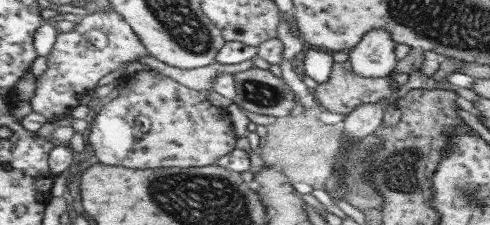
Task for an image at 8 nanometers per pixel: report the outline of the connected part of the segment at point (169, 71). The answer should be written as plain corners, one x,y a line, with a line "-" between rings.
151,55
139,56
137,62
143,64
148,69
155,70
169,78
175,79
177,82
180,82
193,90
201,91
208,89
213,90
213,81
215,81
215,77
223,75
223,73
243,72
243,70
246,71
253,67
253,61
246,60
239,64
221,64
220,62
215,62
206,67
182,69
169,66
169,64
161,62
161,60
157,60
157,58
152,57

